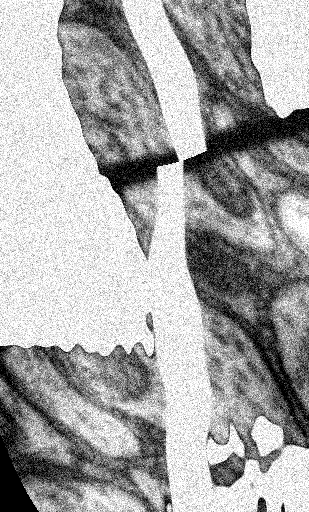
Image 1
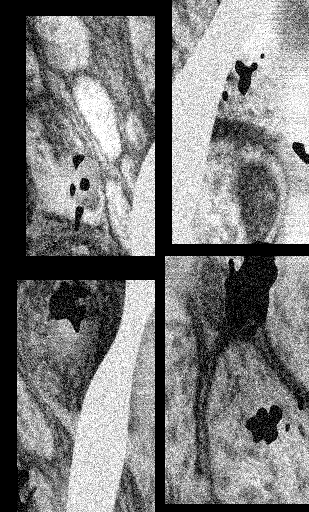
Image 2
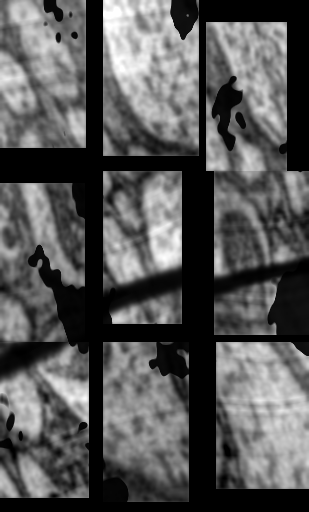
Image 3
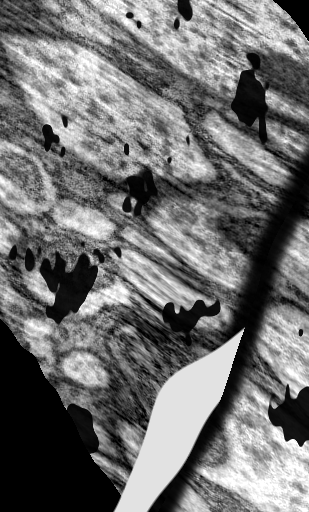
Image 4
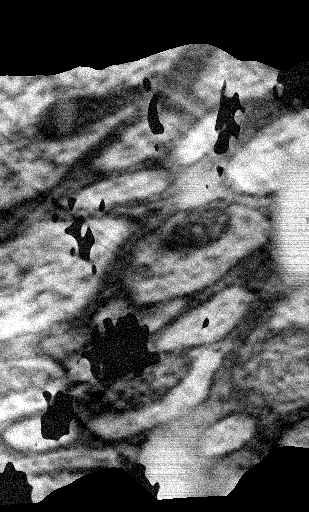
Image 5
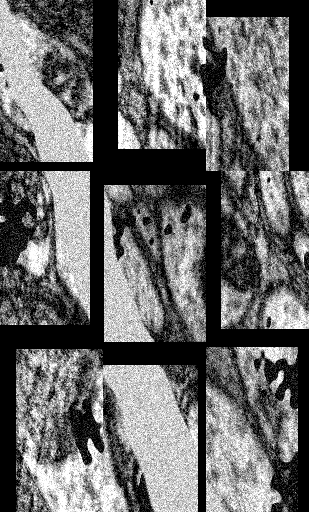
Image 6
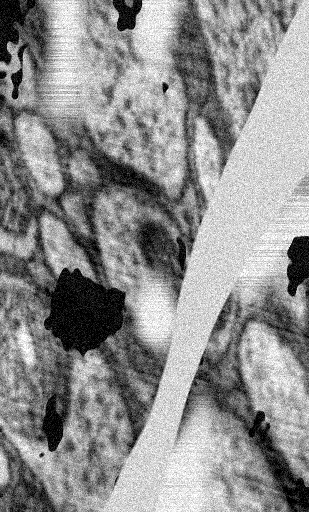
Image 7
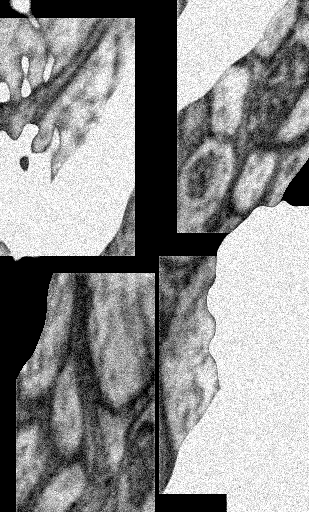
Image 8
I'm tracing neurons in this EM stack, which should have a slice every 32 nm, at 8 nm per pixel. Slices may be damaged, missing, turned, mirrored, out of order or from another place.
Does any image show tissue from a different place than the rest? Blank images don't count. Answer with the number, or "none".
none

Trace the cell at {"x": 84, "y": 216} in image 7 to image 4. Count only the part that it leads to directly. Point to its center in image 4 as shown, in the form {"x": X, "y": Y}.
{"x": 143, "y": 241}

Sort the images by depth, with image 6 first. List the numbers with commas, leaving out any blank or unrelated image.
6, 5, 4, 8, 1, 3, 2, 7

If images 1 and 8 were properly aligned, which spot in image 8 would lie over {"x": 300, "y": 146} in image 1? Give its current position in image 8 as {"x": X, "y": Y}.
{"x": 53, "y": 413}

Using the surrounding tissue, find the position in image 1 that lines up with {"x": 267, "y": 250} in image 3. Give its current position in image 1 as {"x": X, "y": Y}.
{"x": 234, "y": 164}

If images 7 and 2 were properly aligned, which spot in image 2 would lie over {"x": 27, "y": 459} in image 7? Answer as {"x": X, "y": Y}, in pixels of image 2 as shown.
{"x": 69, "y": 430}

